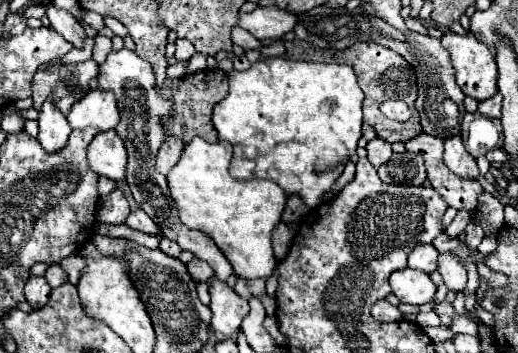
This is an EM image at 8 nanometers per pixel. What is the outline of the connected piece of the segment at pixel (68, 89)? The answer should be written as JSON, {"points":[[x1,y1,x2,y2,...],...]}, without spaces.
{"points":[[51,61,39,69,33,77,33,101,39,111,47,97,55,97,57,107,67,115,71,105,83,99,89,91,89,81,97,77,99,69,95,61,63,65,61,61]]}

